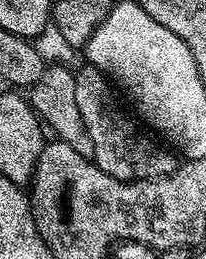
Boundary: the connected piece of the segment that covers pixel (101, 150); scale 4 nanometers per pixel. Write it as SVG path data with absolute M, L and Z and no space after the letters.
M91 65L82 67L75 72L75 100L86 123L86 129L89 130L90 138L94 141L95 163L103 171L110 173L110 177L127 183L132 182L133 179L157 179L175 171L178 166L177 156L175 154L172 156L167 151L169 150L167 146L159 147L158 144L151 143L146 136L136 132L131 117L124 115L123 109L116 104L116 99L112 96L113 84L105 74Z

